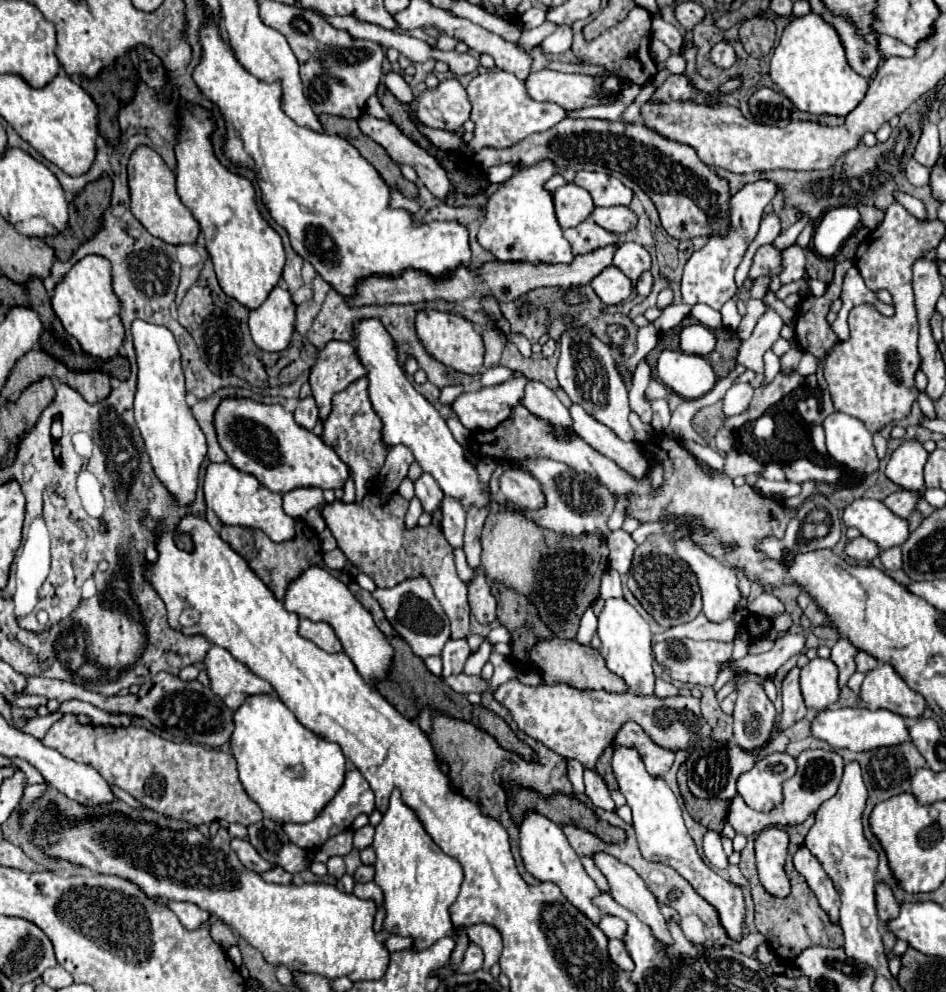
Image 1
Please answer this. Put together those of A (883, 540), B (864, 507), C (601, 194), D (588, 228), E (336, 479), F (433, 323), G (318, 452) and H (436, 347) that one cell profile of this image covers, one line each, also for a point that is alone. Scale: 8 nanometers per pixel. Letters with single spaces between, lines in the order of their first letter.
A B
C
D
E G
F H

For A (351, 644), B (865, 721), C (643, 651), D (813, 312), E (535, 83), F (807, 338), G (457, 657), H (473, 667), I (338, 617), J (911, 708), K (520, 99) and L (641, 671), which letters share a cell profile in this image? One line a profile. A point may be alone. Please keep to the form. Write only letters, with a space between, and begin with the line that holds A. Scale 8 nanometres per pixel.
A I
B
C L
D F
E
G
H
J
K

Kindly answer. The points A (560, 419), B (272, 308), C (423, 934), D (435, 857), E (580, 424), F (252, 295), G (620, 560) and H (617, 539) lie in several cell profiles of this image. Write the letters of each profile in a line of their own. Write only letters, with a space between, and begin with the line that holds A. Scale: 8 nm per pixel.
A
B
C D
E
F
G H

